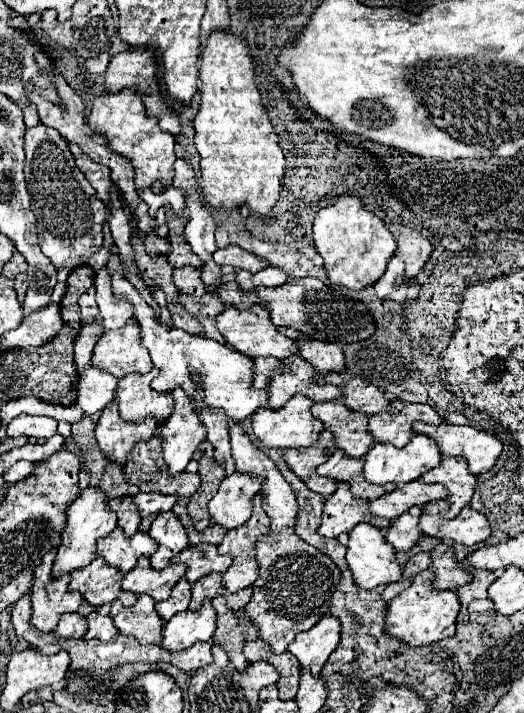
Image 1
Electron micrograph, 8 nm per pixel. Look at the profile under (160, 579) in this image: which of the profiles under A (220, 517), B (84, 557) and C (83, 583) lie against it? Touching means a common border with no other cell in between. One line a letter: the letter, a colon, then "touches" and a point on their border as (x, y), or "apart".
A: apart
B: apart
C: touches (126, 590)

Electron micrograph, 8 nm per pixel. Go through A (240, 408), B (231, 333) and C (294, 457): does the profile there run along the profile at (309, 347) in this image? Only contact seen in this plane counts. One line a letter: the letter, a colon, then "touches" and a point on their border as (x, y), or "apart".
A: apart
B: touches (297, 346)
C: apart

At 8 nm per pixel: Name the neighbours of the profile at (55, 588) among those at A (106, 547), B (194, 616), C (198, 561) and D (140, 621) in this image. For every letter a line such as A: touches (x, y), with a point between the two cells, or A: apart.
A: apart
B: apart
C: apart
D: apart

